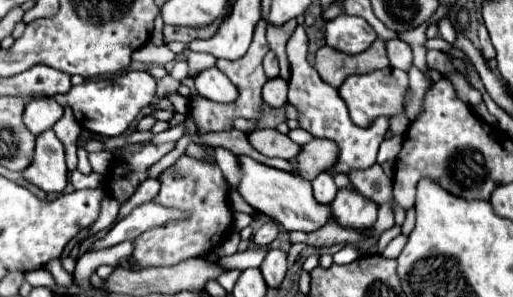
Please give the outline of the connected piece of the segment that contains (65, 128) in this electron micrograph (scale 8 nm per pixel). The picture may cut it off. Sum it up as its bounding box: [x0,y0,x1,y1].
[53,109,79,171]

